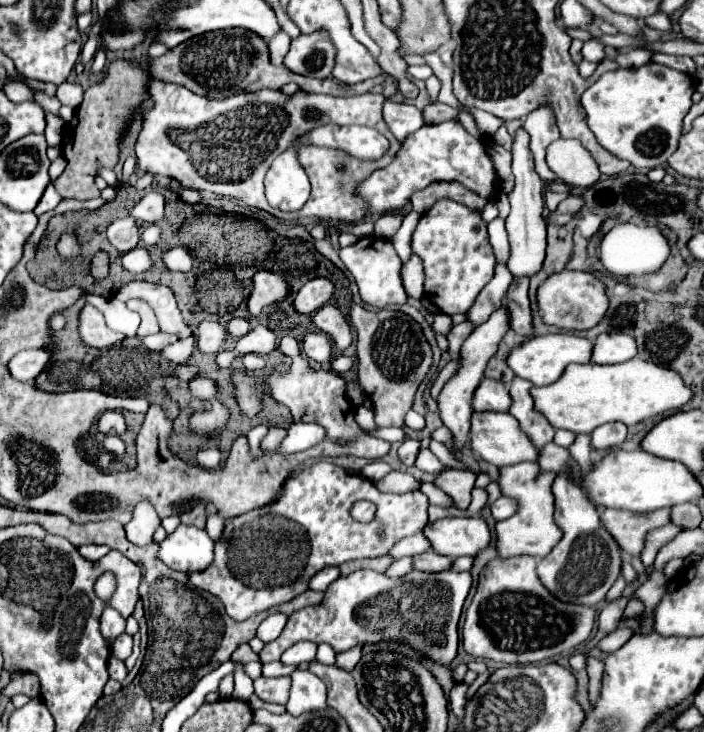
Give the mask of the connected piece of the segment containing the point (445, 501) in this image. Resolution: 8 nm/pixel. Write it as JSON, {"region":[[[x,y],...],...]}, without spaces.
{"region":[[[429,482],[429,484],[421,484],[419,490],[429,498],[431,504],[437,504],[437,506],[453,506],[451,498],[449,498],[441,488],[437,488],[433,482]]]}

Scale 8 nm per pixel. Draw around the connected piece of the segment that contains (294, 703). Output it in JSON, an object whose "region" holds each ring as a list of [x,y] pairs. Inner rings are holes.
{"region":[[[295,668],[291,674],[291,694],[287,702],[287,712],[299,716],[311,710],[323,710],[325,704],[325,684],[321,678],[313,676],[309,670]]]}

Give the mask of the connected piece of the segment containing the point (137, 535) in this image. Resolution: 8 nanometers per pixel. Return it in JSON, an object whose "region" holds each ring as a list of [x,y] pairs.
{"region":[[[137,504],[133,510],[133,520],[125,526],[129,542],[137,546],[147,546],[153,542],[153,534],[161,526],[157,512],[149,504]]]}

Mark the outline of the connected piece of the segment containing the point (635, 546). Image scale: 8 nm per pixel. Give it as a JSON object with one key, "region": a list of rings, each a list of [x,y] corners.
{"region":[[[669,508],[653,510],[647,514],[633,514],[625,510],[605,510],[601,514],[601,524],[607,532],[621,544],[621,550],[639,556],[643,550],[645,534],[657,526],[669,524]]]}

